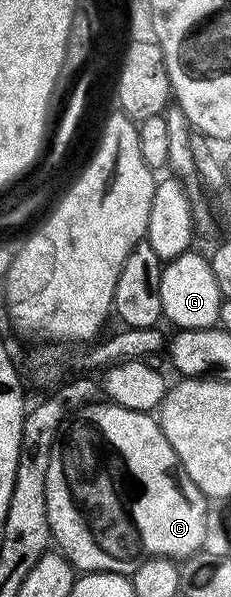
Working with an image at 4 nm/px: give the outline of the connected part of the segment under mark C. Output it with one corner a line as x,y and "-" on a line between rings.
96,401
89,406
81,407
61,426
56,440
53,442
53,448
50,449
50,459
46,470
46,513
48,514
51,538
55,545
57,543
60,546
57,547
59,554
63,555
72,564
73,568
80,573
98,571
131,575
143,561
151,557
185,559
194,552
201,550
204,546
207,529
208,501
199,490
193,487
188,489
187,495
180,488
179,481
176,480
176,471
178,475
178,460
174,449
168,446
159,422
149,412
119,407
111,401

